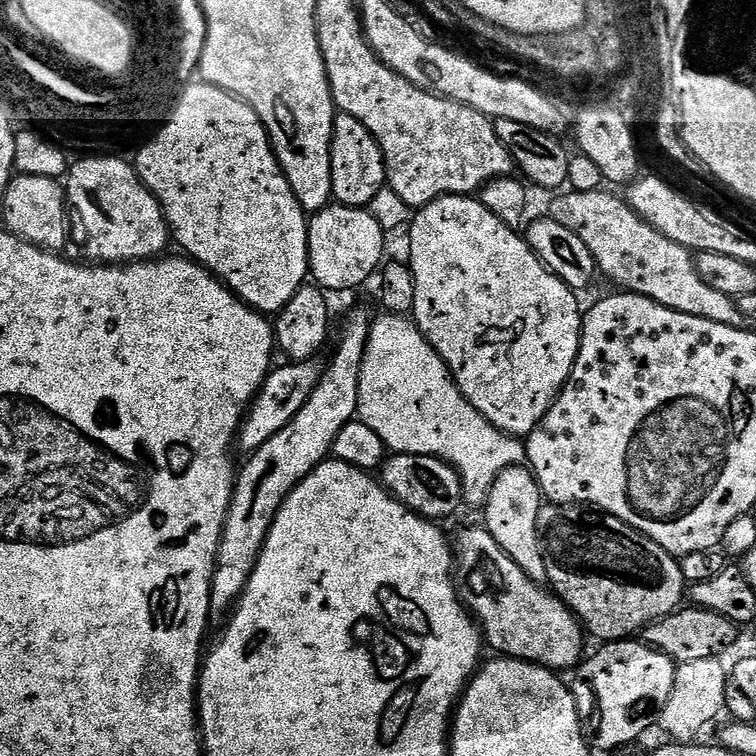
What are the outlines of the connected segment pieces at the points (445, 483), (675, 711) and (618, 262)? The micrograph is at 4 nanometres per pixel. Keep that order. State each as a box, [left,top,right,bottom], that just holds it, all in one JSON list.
[[378,454,465,522],[658,659,730,744],[550,190,749,327]]

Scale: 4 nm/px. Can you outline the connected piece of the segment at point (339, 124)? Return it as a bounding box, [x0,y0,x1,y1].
[330,115,386,209]

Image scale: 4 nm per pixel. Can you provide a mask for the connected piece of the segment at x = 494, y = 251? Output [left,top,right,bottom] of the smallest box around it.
[407,196,582,438]

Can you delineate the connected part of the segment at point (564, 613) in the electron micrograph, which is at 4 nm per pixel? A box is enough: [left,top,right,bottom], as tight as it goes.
[456,527,586,670]

